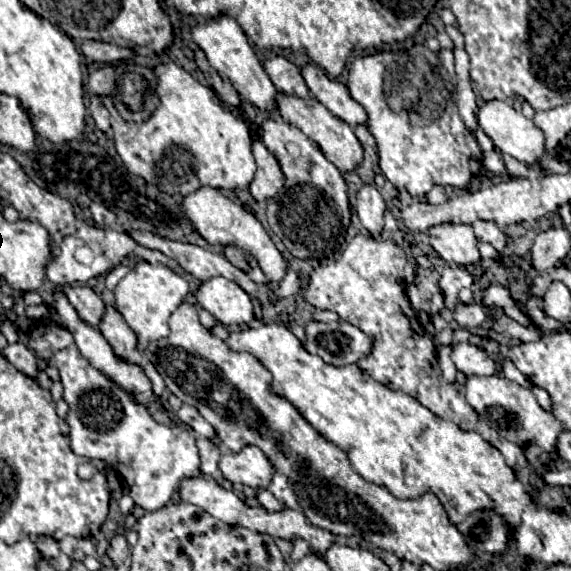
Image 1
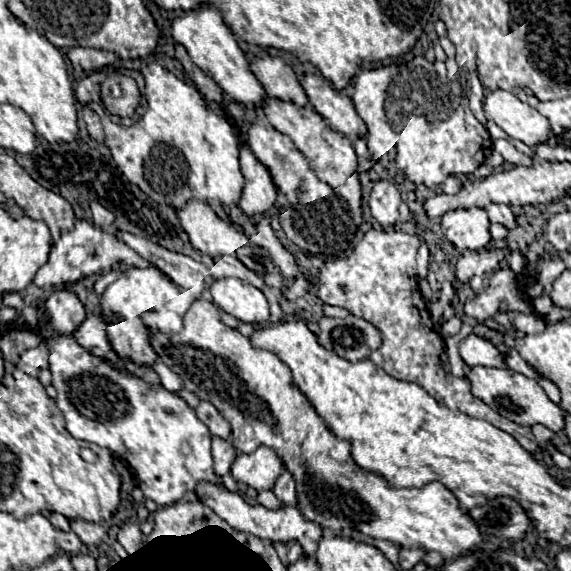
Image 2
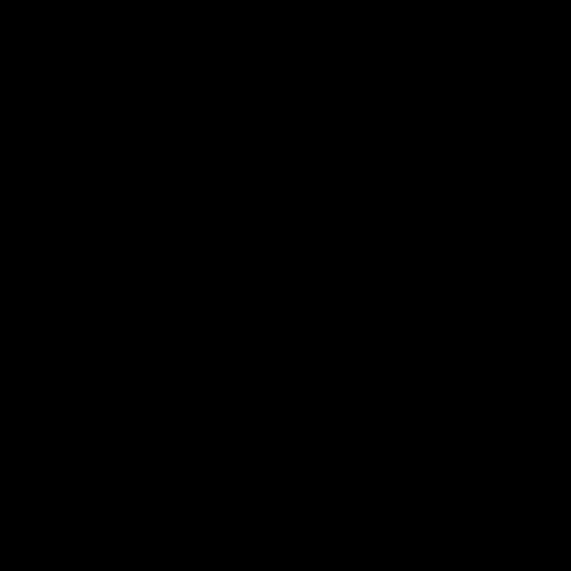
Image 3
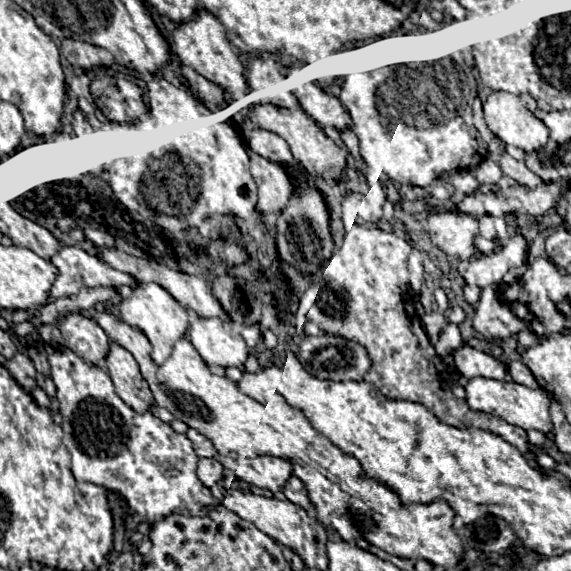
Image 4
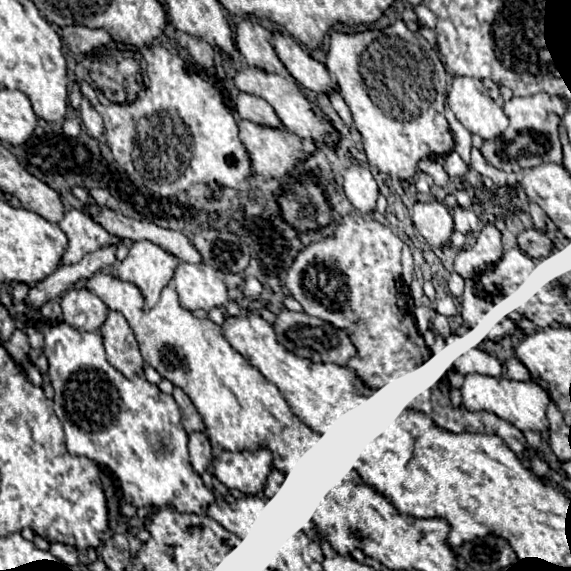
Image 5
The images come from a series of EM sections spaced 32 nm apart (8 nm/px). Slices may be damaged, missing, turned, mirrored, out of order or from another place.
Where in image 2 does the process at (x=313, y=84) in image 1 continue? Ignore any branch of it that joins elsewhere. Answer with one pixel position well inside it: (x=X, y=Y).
(x=338, y=109)

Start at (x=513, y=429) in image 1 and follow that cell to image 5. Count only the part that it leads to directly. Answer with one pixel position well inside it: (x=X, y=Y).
(x=525, y=405)

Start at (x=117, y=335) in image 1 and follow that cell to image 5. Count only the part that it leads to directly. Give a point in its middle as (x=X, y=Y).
(x=122, y=347)

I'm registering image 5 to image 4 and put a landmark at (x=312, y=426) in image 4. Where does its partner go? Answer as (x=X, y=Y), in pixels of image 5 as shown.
(x=287, y=405)

